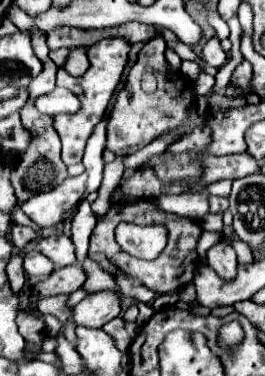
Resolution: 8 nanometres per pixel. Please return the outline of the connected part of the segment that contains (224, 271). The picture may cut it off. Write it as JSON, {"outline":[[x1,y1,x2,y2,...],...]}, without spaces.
{"outline":[[220,240,207,251,206,264,212,266,222,278,232,278,236,274,236,252,230,244]]}

